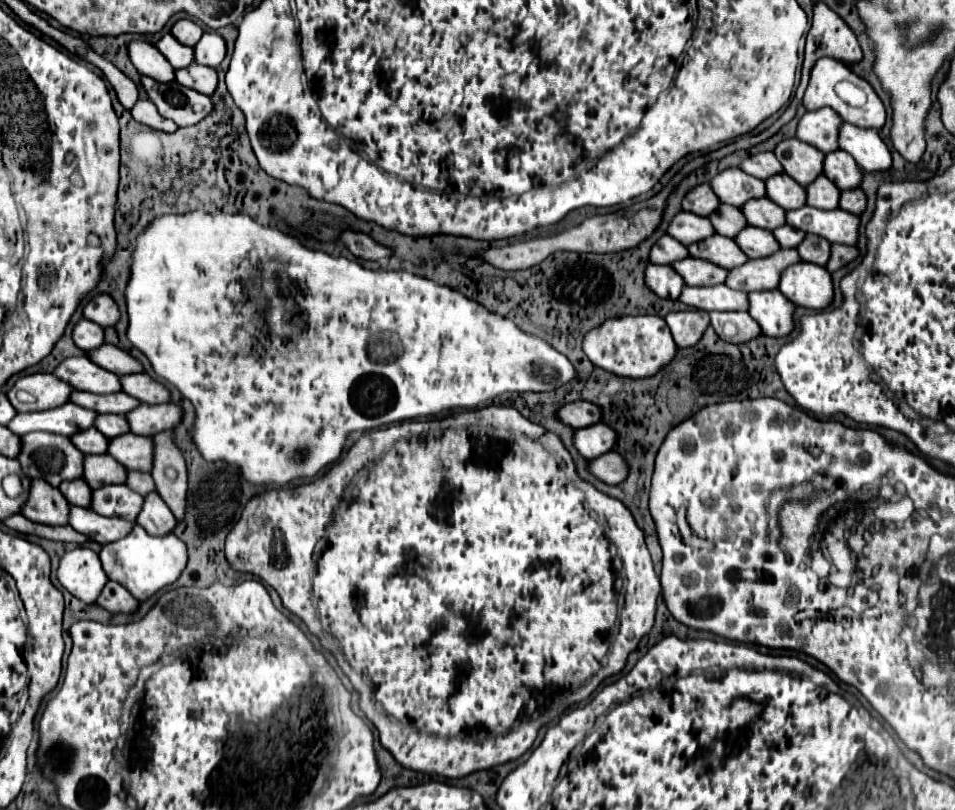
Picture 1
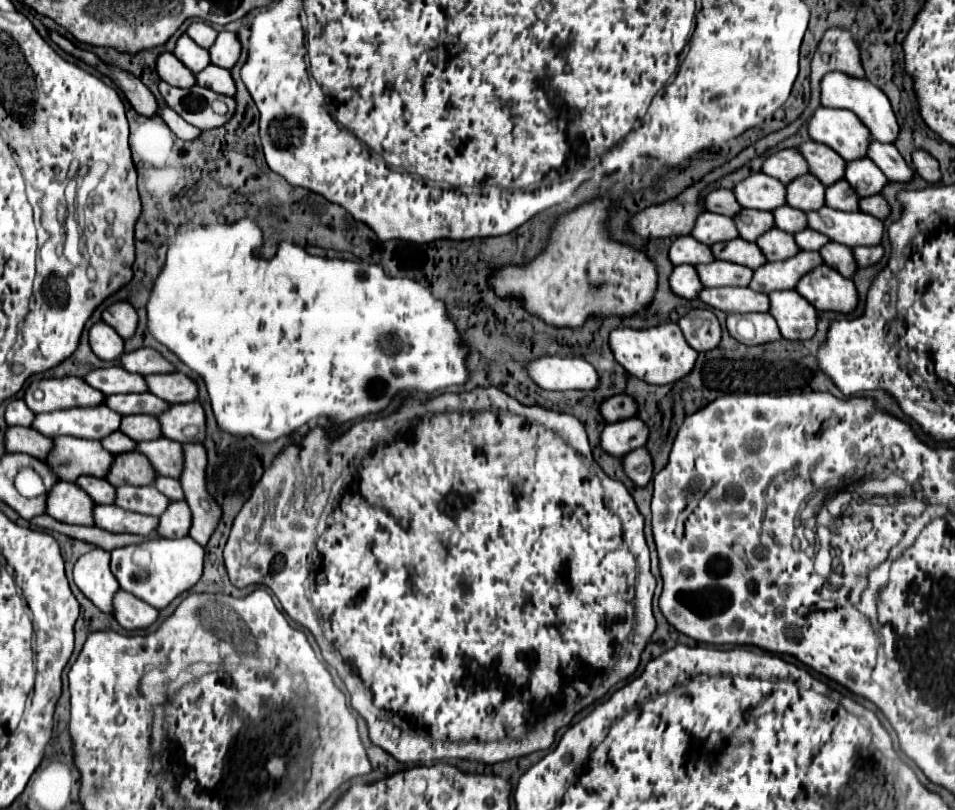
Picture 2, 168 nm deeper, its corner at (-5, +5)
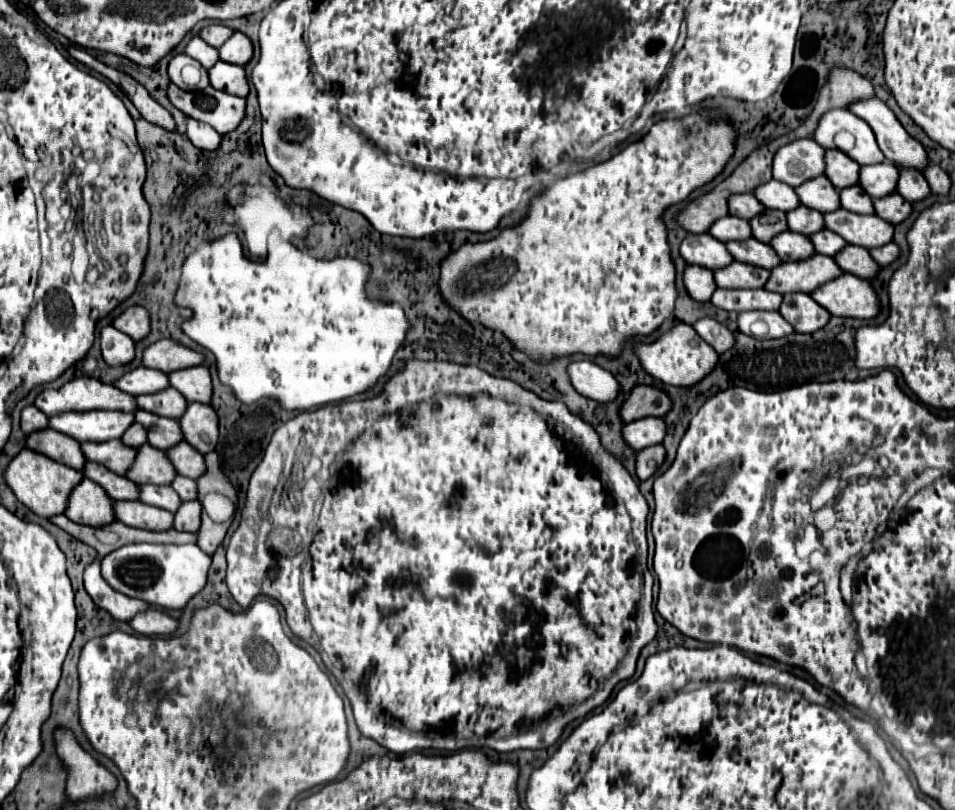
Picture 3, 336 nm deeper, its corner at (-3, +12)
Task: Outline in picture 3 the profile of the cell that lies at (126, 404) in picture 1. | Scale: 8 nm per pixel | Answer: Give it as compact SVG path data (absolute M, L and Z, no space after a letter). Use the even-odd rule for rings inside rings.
M164 388L162 392L148 396L134 396L134 402L140 410L148 410L166 418L180 418L182 410L186 410L188 404L186 398L174 388Z

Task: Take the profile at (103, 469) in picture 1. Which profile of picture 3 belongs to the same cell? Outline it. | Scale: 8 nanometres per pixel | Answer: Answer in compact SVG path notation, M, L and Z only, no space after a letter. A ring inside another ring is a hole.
M142 444L136 452L134 466L124 474L128 480L134 484L170 484L174 480L176 470L162 450Z

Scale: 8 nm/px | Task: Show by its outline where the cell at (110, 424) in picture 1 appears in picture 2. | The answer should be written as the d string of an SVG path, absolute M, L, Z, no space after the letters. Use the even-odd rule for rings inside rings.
M126 415L122 417L120 431L128 433L128 437L132 437L138 443L162 437L160 421L154 415Z

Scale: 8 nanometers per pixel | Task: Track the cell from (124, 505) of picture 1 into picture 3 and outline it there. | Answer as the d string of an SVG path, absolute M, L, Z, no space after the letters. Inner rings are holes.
M152 484L138 486L138 500L140 502L146 502L150 506L164 508L168 512L176 512L176 508L182 502L178 498L178 494L170 486L152 486Z

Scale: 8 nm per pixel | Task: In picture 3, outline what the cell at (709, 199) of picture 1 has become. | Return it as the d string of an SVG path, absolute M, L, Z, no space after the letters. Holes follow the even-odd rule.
M734 194L728 200L728 212L738 218L750 220L752 216L760 214L762 210L764 210L764 206L752 194Z

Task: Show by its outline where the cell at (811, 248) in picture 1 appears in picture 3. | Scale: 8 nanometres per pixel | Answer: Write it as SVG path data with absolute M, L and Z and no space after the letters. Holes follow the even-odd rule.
M844 246L836 256L834 256L836 264L844 270L844 272L850 272L854 276L860 276L860 278L874 278L874 274L878 272L878 264L870 258L868 250L866 248L858 248L858 246Z

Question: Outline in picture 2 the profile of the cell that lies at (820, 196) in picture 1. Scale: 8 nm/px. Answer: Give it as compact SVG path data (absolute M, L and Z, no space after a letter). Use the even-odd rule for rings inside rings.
M846 179L830 185L826 189L826 205L838 211L860 211L858 207L860 197L856 195L856 191L852 191L852 187L848 185Z

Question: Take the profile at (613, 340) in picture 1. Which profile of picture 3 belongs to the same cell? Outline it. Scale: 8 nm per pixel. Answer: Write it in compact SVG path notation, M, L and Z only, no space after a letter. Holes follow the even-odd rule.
M678 322L674 324L668 332L660 334L658 340L654 340L652 344L646 342L634 342L634 354L638 356L642 368L656 380L670 384L670 386L692 386L696 382L700 382L708 372L712 372L712 368L718 362L718 354L714 352L714 348L710 348L696 332L692 326Z

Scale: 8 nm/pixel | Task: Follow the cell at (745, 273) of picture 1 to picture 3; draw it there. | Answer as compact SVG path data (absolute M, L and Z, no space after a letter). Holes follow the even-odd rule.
M814 254L798 262L782 262L770 270L770 280L766 290L786 294L786 292L812 292L820 284L840 276L842 270L830 256Z

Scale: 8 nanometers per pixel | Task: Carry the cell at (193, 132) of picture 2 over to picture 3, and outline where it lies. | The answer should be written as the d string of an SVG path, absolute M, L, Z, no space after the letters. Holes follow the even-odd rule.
M186 116L186 136L190 138L190 142L194 146L198 146L202 150L218 148L220 146L220 138L222 138L212 126L208 126L204 122L198 122L194 118L188 118L188 116Z

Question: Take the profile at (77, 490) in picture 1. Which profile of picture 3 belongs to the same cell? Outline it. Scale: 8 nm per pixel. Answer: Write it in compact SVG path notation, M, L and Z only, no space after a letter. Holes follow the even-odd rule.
M86 462L82 474L86 478L94 480L96 484L100 484L112 500L136 500L138 498L138 486L134 482L126 480L124 476L118 476L118 474L110 472L102 464Z

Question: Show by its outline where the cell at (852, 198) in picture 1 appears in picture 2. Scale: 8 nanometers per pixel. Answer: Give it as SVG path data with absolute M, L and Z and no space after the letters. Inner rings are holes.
M872 195L860 199L860 209L876 219L886 219L890 215L890 205L882 195Z

